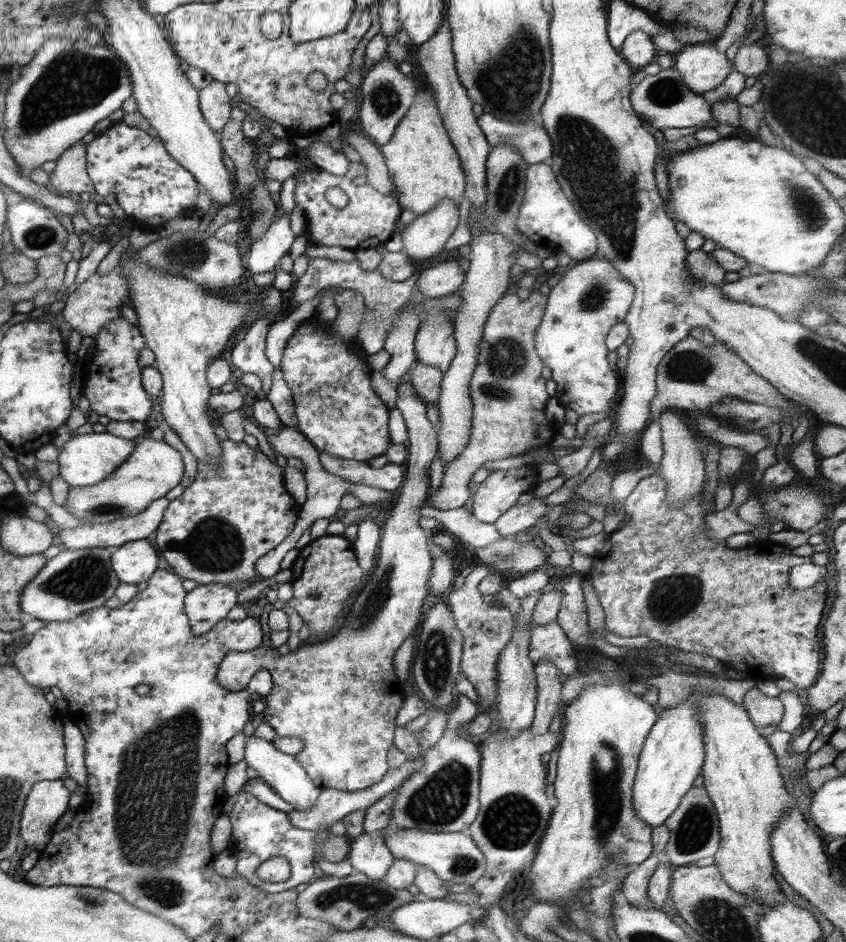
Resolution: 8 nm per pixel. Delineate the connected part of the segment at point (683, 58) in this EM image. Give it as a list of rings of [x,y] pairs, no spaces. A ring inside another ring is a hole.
[[[688,44],[673,57],[671,66],[695,95],[714,90],[733,69],[724,53],[711,45]]]

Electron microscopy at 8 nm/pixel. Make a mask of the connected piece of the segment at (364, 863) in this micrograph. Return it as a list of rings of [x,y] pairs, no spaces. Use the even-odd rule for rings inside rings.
[[[383,831],[362,832],[357,837],[351,838],[347,856],[347,862],[354,872],[364,874],[375,881],[384,878],[394,861],[383,842],[382,833]]]

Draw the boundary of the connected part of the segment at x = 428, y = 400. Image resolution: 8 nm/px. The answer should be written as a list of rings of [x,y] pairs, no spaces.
[[[413,365],[408,372],[408,381],[412,391],[427,407],[437,407],[437,400],[440,398],[440,382],[442,373],[437,367]]]

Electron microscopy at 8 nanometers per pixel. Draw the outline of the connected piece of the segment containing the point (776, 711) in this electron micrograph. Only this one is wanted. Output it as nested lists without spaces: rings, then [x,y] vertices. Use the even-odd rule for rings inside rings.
[[[755,687],[745,693],[742,707],[750,722],[758,729],[777,725],[784,713],[784,708],[777,697],[767,697]]]

